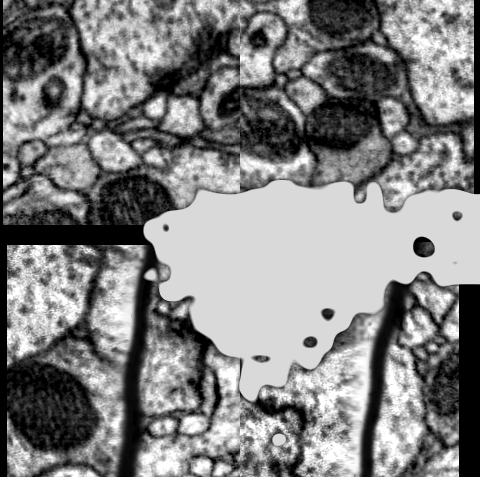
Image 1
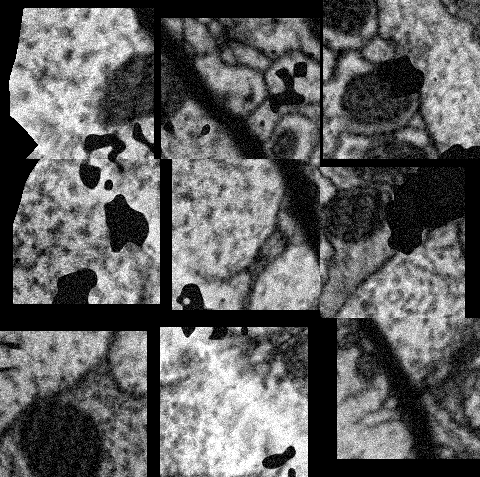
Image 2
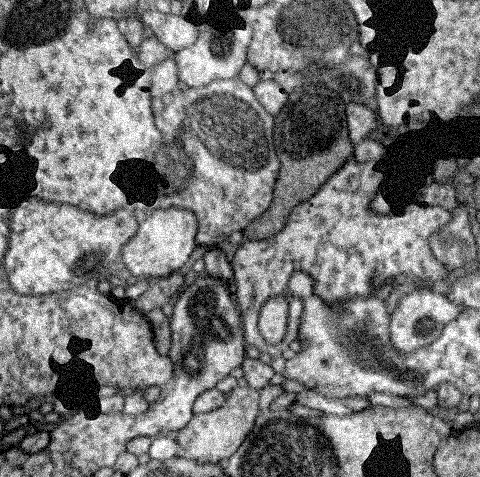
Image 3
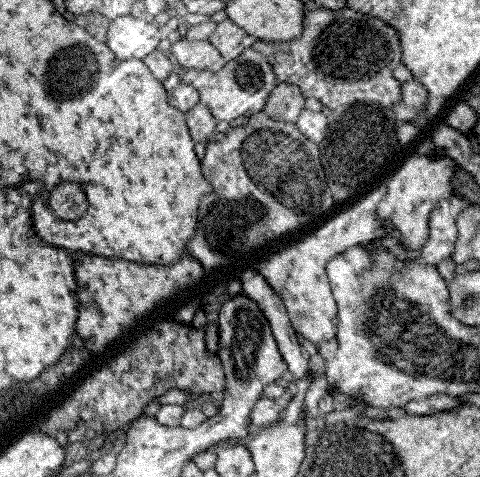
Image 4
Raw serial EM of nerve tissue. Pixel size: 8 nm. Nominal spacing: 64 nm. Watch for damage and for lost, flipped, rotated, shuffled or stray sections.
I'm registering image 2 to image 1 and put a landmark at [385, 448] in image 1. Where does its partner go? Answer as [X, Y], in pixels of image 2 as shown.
[235, 244]

